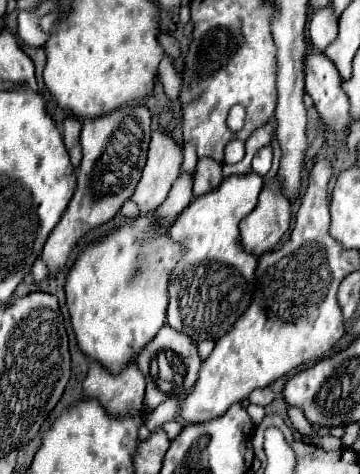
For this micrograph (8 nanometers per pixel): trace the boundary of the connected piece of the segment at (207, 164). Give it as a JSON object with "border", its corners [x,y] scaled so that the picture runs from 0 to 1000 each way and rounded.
{"border":[[[558,333],[553,346],[547,346],[547,363],[542,363],[536,409],[542,409],[542,414],[575,409],[575,405],[597,401],[614,384],[619,384],[614,346],[597,342],[597,338],[586,338],[586,333]]]}

